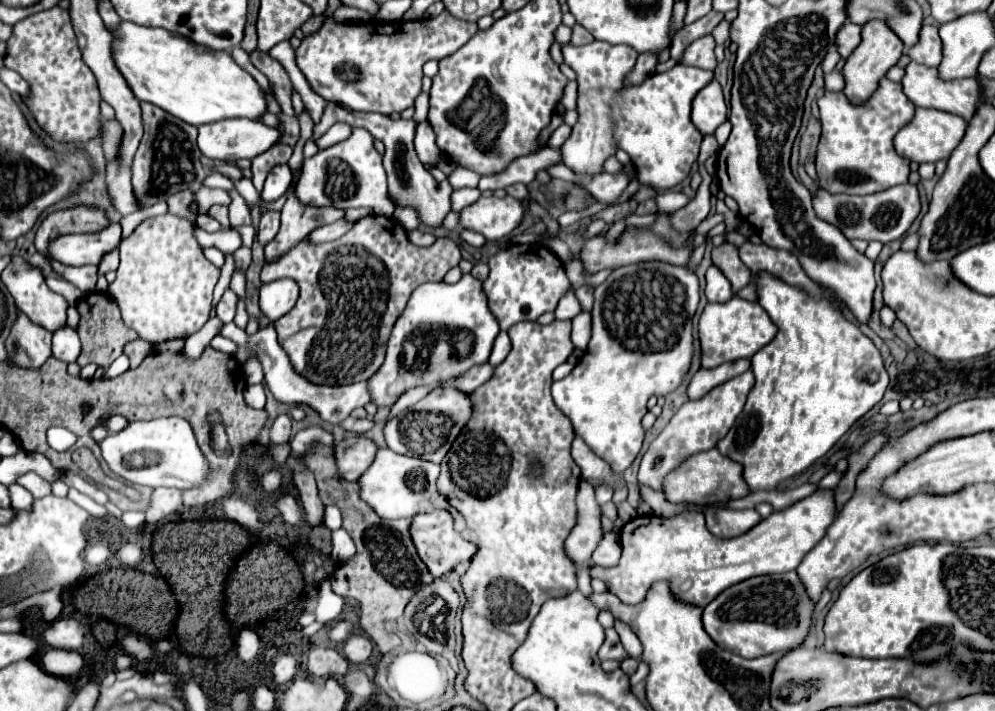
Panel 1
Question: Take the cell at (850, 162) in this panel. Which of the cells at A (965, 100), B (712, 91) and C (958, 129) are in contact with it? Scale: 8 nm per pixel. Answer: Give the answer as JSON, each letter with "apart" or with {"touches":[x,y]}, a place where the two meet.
{"A":{"touches":[907,95]},"B":"apart","C":{"touches":[895,136]}}

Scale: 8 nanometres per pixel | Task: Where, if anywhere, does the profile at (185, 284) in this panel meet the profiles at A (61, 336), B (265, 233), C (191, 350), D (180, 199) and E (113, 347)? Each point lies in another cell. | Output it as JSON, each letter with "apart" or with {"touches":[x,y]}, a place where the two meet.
{"A":"apart","B":"apart","C":{"touches":[199,329]},"D":{"touches":[181,216]},"E":{"touches":[121,315]}}

